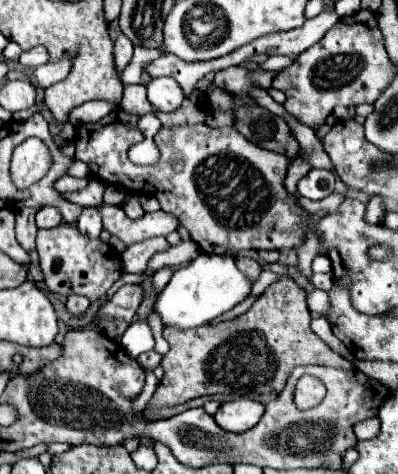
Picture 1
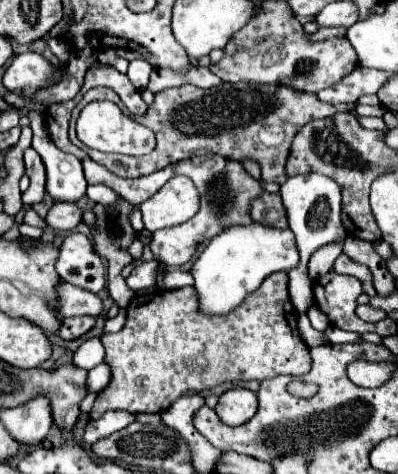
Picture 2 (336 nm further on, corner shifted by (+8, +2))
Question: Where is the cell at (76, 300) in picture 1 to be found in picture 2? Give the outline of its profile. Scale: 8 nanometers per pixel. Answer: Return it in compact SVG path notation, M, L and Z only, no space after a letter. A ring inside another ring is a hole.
M84 315L84 317L70 317L70 319L62 321L62 327L60 327L58 335L64 341L72 341L72 339L78 339L84 333L88 333L94 325L96 325L94 317L88 317L88 315Z

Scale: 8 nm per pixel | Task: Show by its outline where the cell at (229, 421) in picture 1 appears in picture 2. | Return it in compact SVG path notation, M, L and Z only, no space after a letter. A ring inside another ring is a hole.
M244 387L228 389L220 395L216 413L226 425L242 425L250 421L250 417L258 411L258 399L256 393Z

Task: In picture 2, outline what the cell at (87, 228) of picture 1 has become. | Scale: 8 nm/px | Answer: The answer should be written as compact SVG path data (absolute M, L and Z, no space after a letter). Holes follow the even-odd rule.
M30 113L30 127L34 131L32 147L40 153L46 167L46 191L52 199L76 203L86 195L86 179L76 157L60 151L48 137L44 115Z

